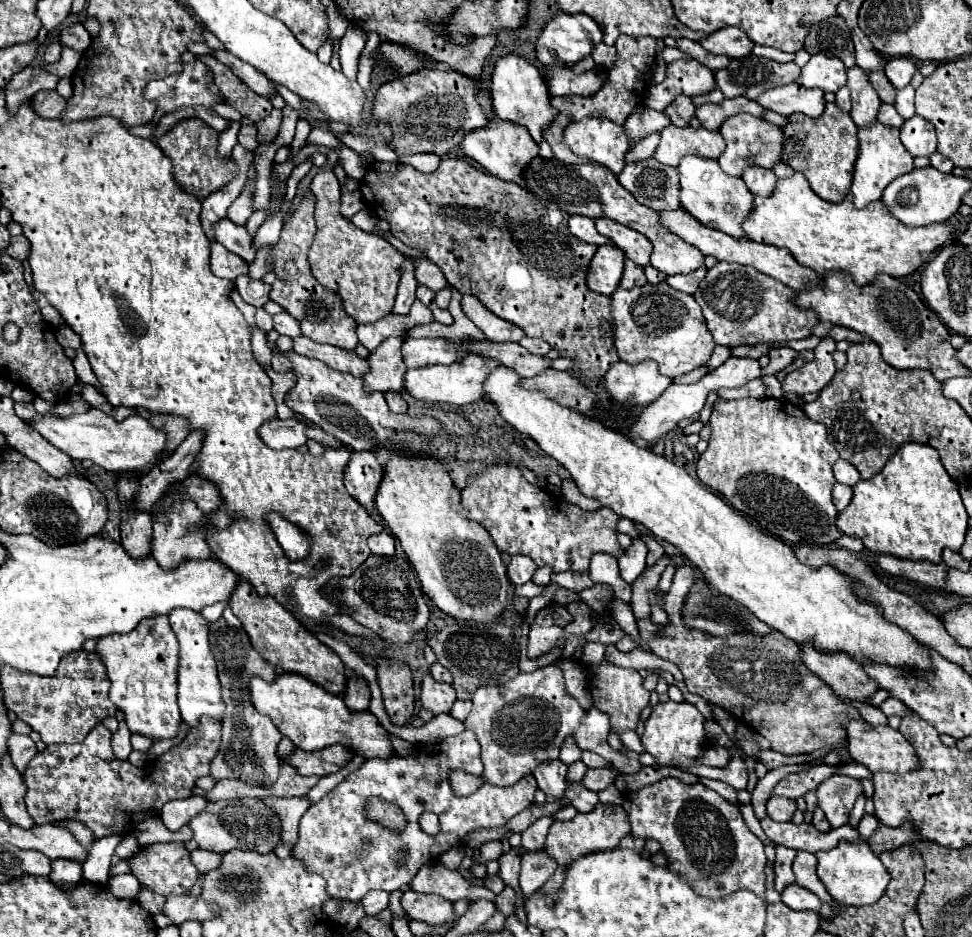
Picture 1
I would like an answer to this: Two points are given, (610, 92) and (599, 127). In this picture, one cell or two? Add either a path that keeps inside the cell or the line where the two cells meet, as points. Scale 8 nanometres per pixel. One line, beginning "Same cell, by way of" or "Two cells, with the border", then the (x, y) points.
Two cells, with the border (573, 122), (577, 122), (589, 117), (604, 117), (610, 119), (612, 122), (617, 123), (617, 125), (623, 125)

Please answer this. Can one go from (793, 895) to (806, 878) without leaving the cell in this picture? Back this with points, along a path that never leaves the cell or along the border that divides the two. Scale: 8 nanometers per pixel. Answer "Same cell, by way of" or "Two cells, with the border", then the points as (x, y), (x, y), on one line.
Two cells, with the border (795, 883), (817, 894), (823, 903)

